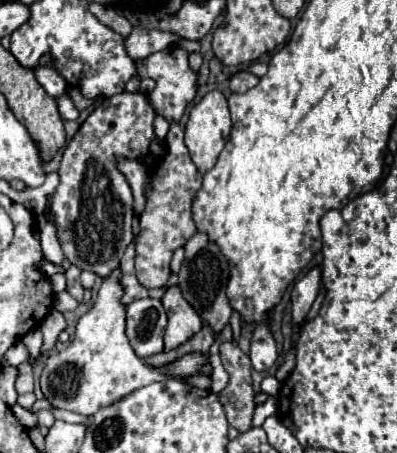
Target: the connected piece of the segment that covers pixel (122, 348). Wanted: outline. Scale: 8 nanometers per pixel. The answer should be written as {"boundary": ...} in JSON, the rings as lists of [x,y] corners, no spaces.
{"boundary":[[[116,267],[108,277],[104,277],[90,311],[80,317],[72,343],[64,351],[54,353],[54,357],[52,353],[46,357],[40,375],[40,387],[44,397],[54,407],[92,417],[100,407],[110,405],[144,385],[170,379],[168,375],[148,367],[130,347],[130,341],[124,333],[126,305],[122,303],[122,295],[122,269]]]}

